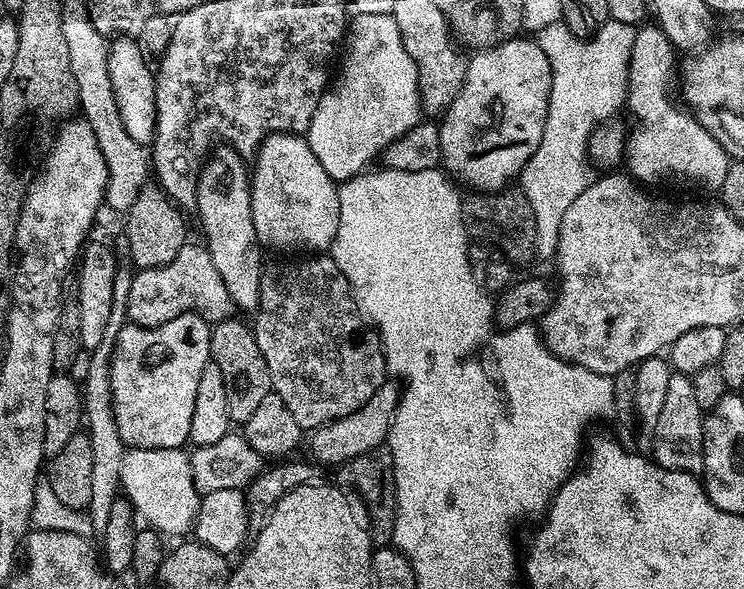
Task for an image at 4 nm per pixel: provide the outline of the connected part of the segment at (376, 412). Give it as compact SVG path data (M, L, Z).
M385 382L374 390L374 394L360 409L350 416L343 416L340 420L332 420L321 428L315 429L312 436L312 456L320 464L341 464L366 456L376 451L388 439L388 431L394 422L394 416L400 405L402 388L399 383Z

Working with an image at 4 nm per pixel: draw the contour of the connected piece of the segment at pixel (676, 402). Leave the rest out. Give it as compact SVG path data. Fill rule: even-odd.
M672 374L666 386L665 402L656 424L650 428L652 434L651 459L667 472L700 474L704 470L704 421L705 413L694 398L694 386L687 376Z

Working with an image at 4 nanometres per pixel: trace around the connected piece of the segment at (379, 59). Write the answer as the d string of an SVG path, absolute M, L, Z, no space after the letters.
M386 14L353 15L346 28L346 47L338 64L338 75L322 94L306 133L314 158L322 162L322 170L332 180L350 180L365 171L375 156L383 157L394 141L421 120L416 60L402 46L398 22Z

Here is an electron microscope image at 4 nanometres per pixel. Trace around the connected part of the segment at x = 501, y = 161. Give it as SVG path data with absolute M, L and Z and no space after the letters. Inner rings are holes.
M524 39L503 40L492 48L477 51L473 55L476 57L467 61L458 98L454 98L438 124L443 171L457 185L465 184L472 188L468 190L476 194L491 194L507 189L511 185L508 183L511 180L513 183L526 162L530 162L534 150L538 150L538 142L542 142L552 89L552 67L539 42Z

